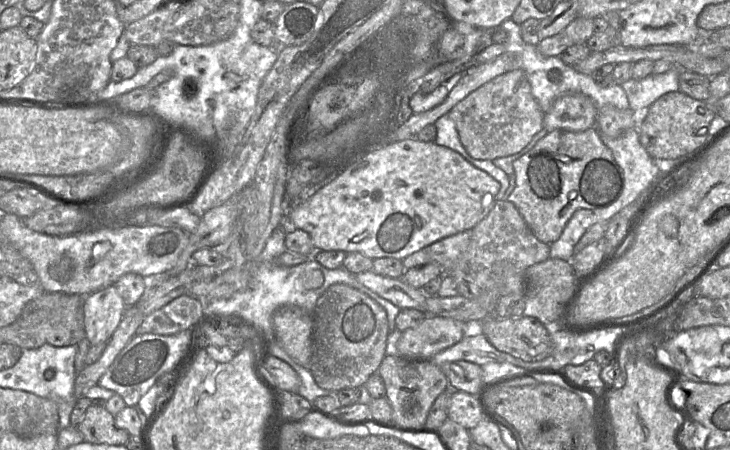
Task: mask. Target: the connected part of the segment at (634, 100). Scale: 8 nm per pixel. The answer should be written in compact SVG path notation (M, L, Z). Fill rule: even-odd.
M674 67L662 74L650 74L641 80L629 79L620 86L624 89L629 108L643 114L662 95L679 91L681 69Z

